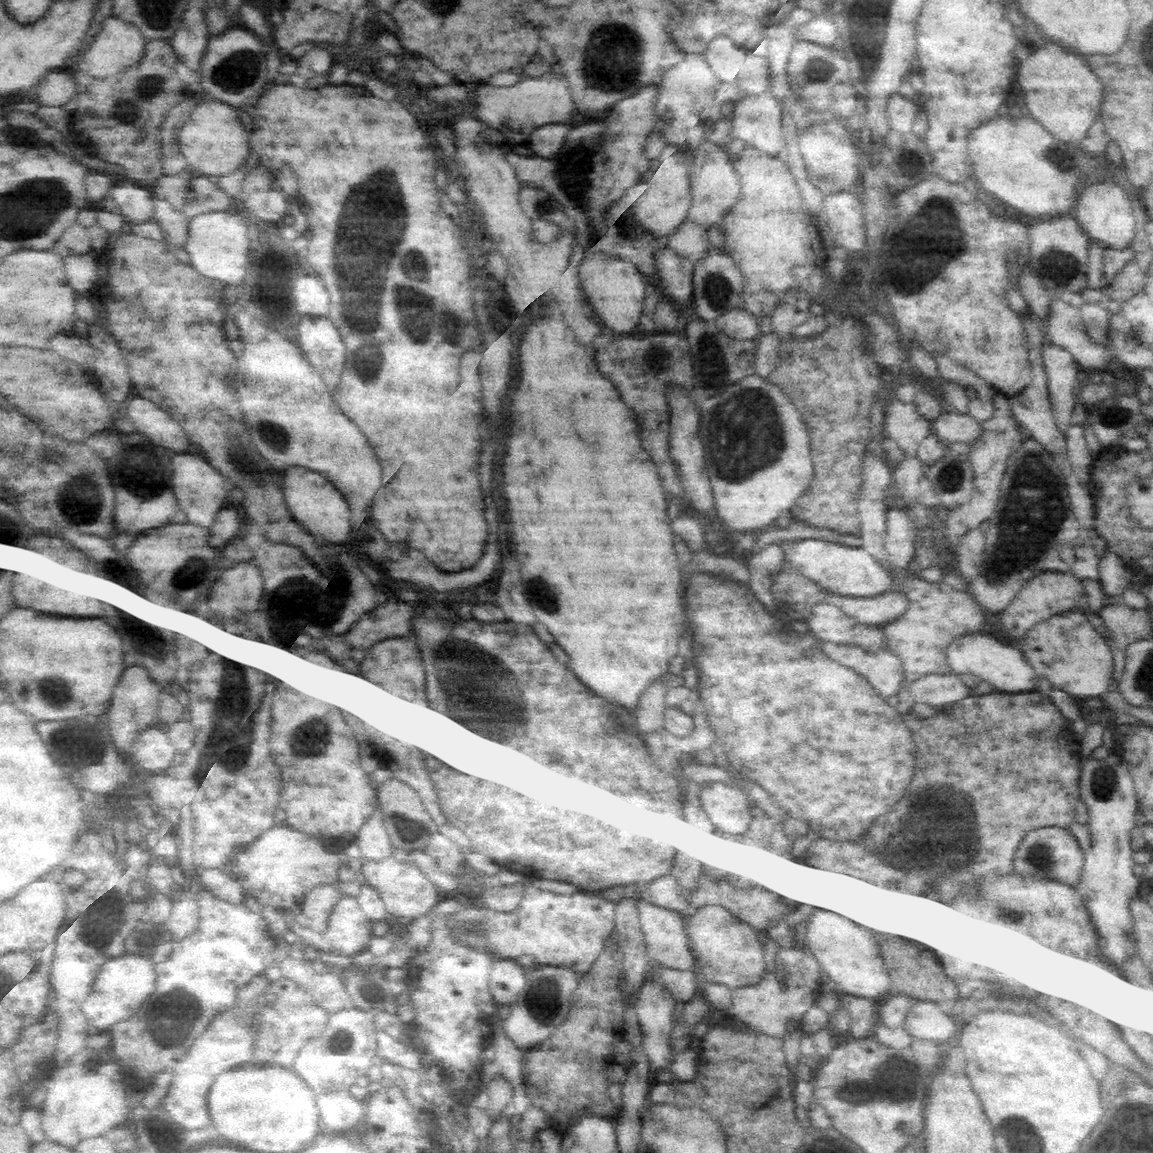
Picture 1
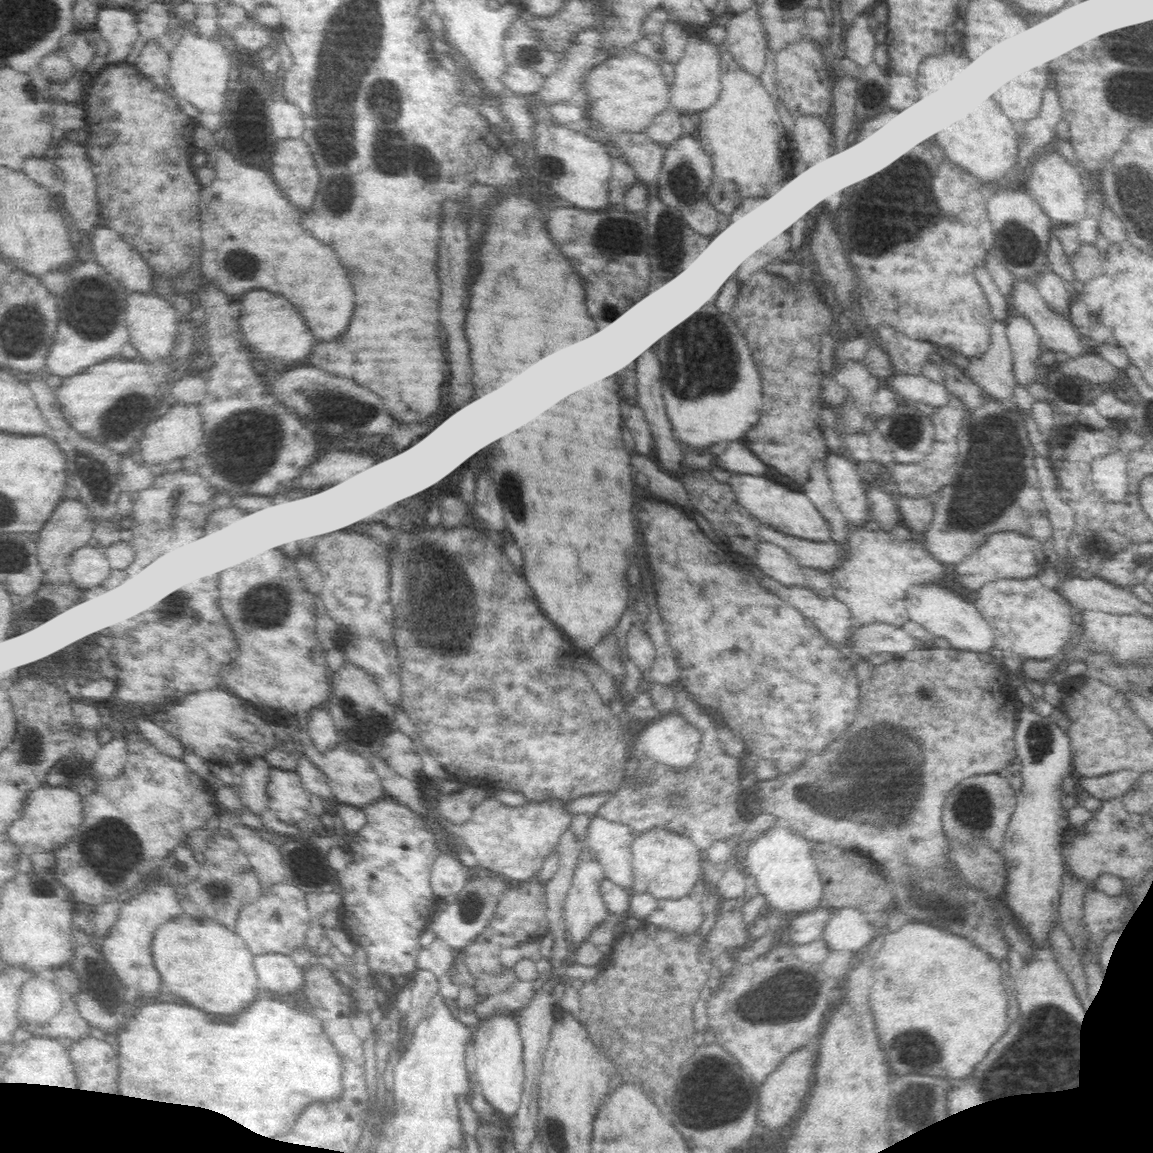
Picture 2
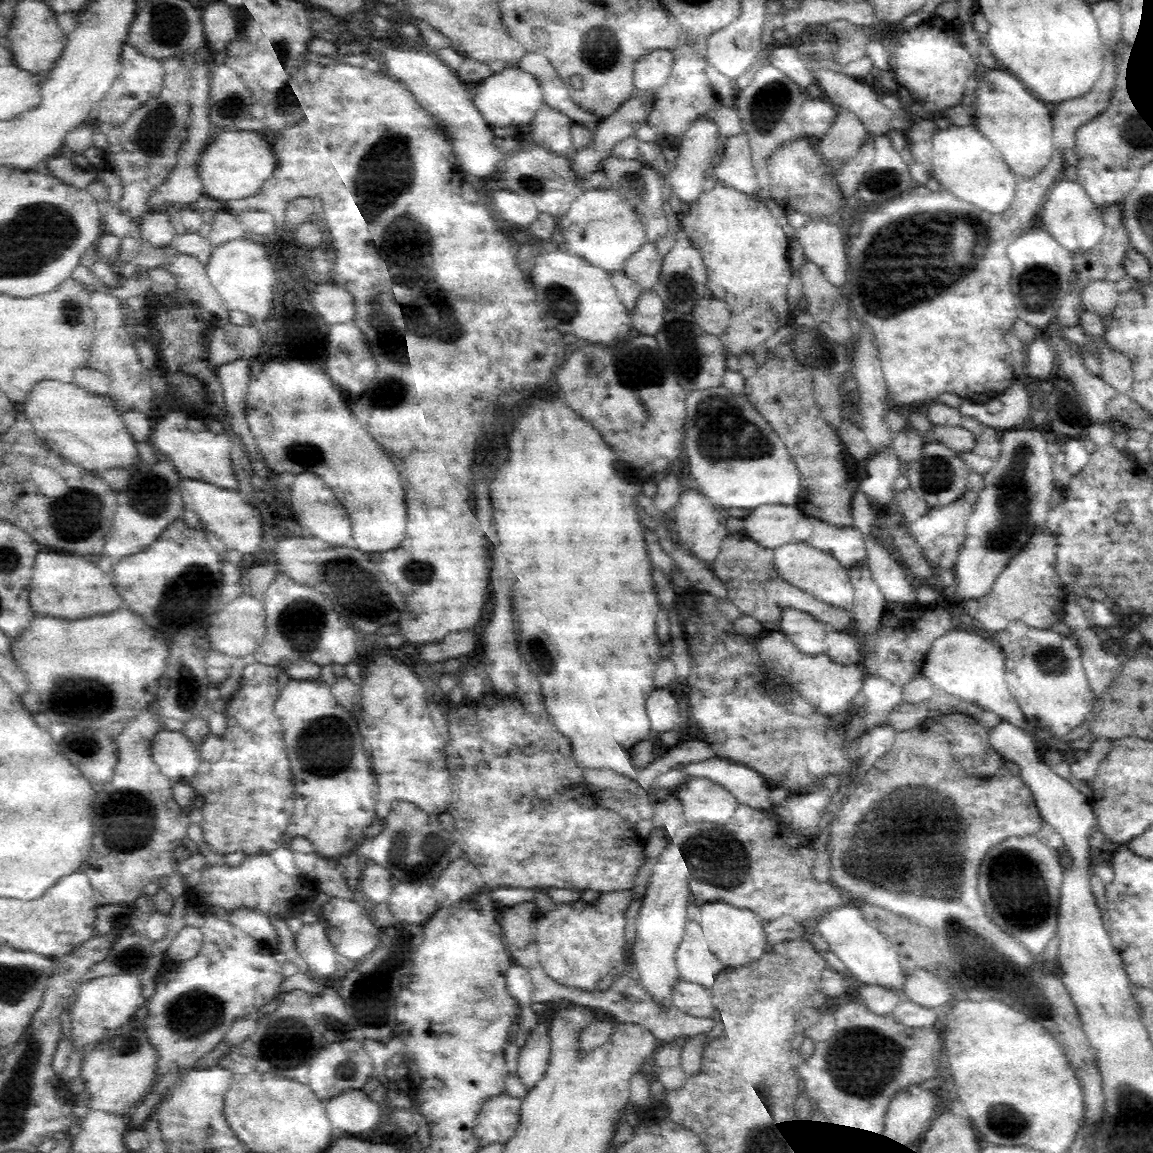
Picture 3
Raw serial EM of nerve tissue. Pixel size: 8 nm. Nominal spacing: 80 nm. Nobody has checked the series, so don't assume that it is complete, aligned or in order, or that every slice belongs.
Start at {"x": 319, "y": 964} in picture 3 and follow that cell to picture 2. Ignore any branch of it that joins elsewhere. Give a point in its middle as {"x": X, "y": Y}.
{"x": 255, "y": 791}

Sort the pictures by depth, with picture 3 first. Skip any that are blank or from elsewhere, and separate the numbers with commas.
3, 2, 1

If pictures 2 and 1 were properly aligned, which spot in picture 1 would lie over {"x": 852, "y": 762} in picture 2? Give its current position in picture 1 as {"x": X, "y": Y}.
{"x": 909, "y": 818}

